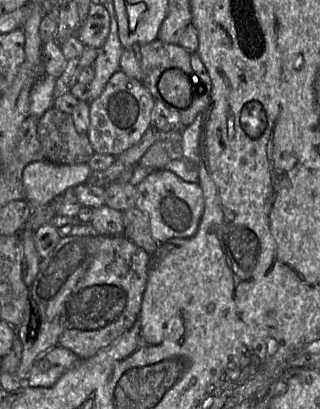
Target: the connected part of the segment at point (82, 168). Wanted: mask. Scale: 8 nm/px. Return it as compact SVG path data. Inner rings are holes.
M31 162L24 168L22 176L25 200L33 207L42 207L54 197L86 183L91 171L87 163Z

